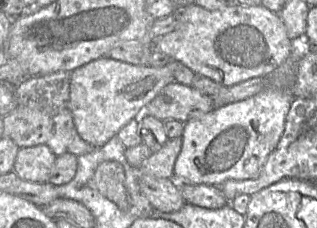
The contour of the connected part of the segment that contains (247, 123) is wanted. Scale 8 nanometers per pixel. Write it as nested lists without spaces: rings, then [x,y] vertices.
[[[269,85],[250,98],[216,107],[208,114],[185,123],[182,149],[174,167],[176,182],[180,185],[205,184],[220,187],[228,180],[257,178],[283,134],[293,99],[294,97],[287,88]]]

